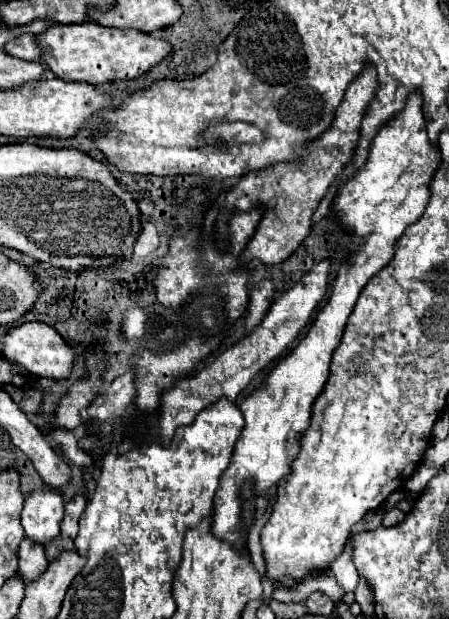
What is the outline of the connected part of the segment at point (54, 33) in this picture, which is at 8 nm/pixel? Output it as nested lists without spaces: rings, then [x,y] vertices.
[[[94,22],[82,24],[52,24],[42,34],[36,34],[42,62],[56,78],[66,82],[104,84],[112,80],[132,80],[146,74],[152,66],[162,62],[170,54],[170,44],[160,38],[152,38],[138,30],[106,28]]]

